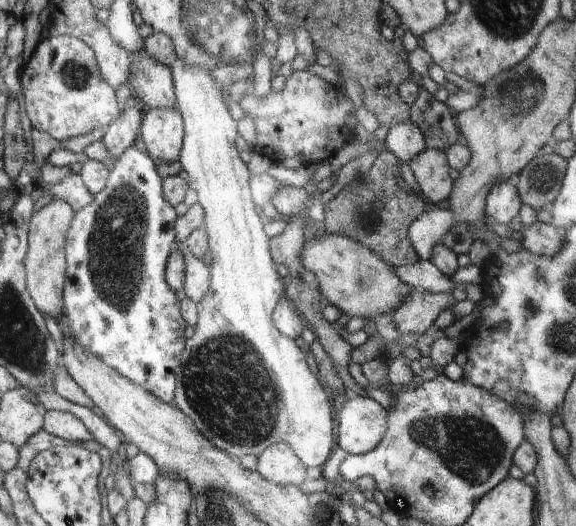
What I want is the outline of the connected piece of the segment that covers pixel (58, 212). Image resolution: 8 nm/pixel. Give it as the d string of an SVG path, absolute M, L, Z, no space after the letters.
M51 196L50 202L31 219L31 252L27 252L27 290L35 308L58 320L63 312L63 287L66 282L65 234L75 212L65 200Z

